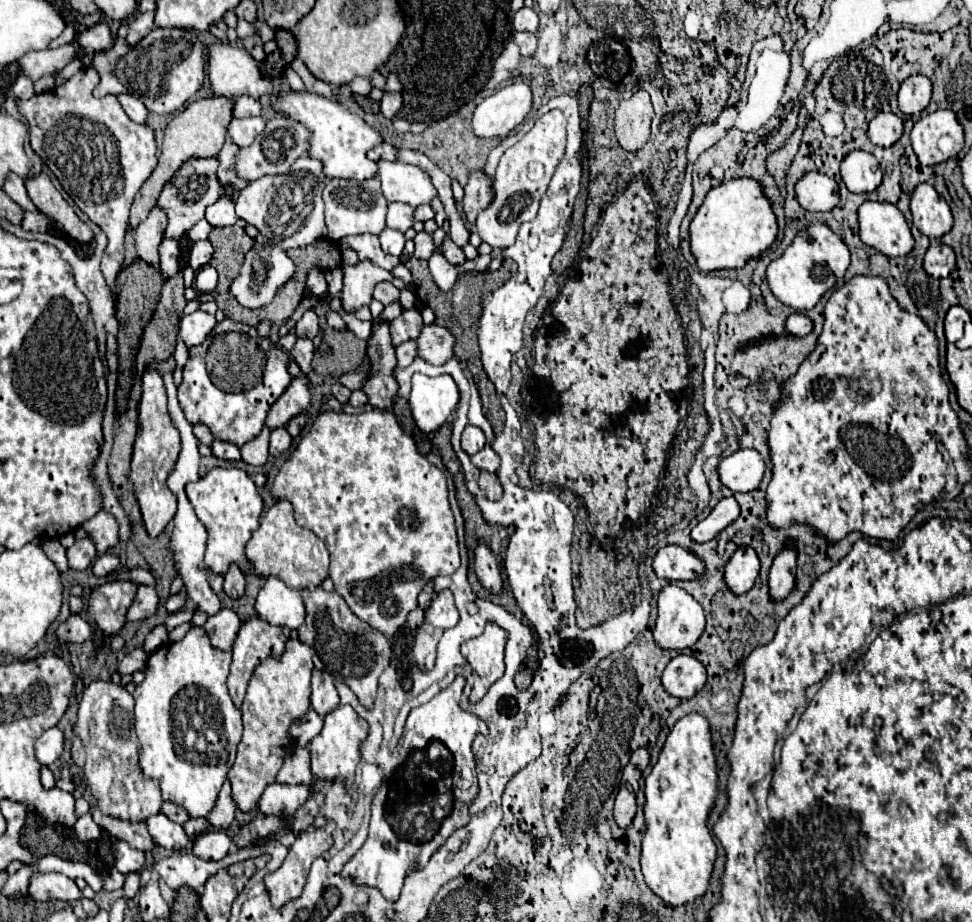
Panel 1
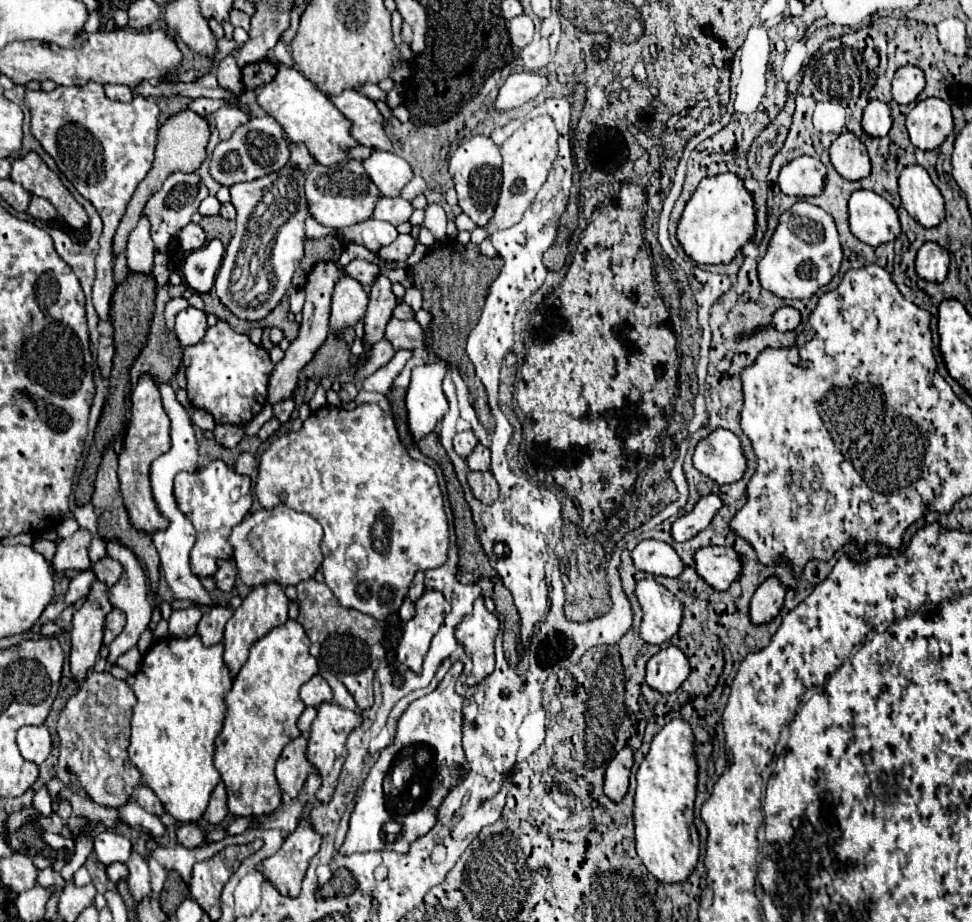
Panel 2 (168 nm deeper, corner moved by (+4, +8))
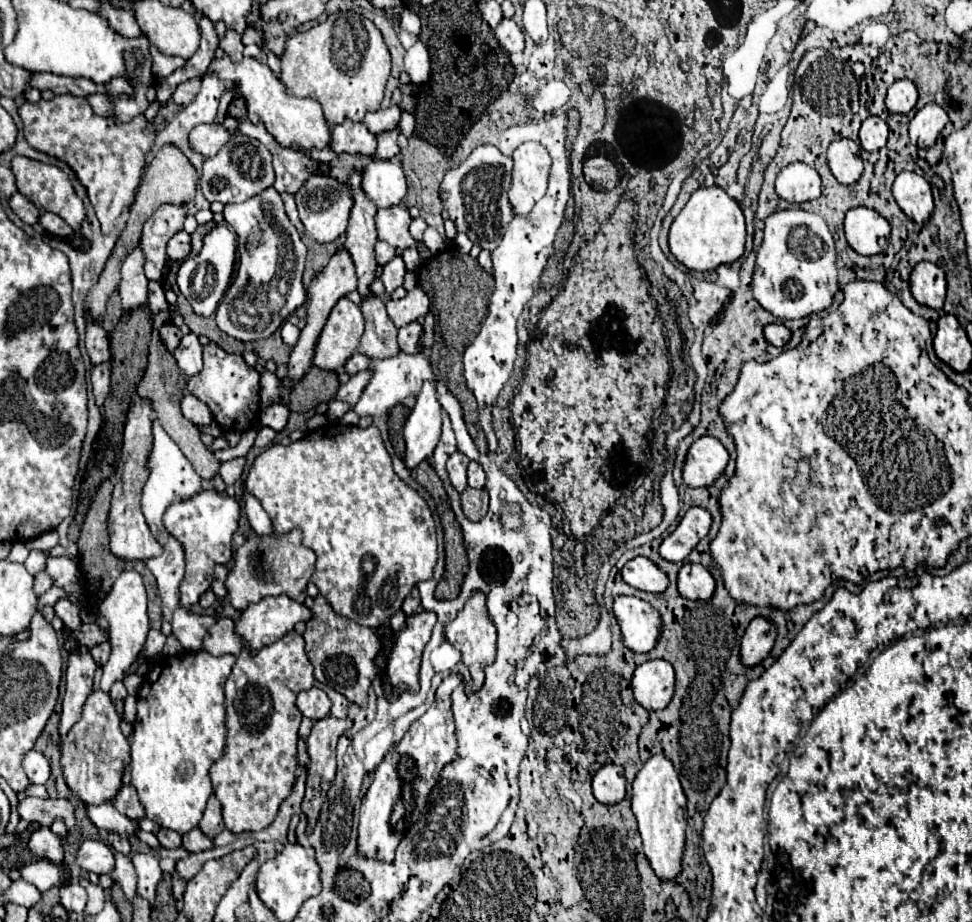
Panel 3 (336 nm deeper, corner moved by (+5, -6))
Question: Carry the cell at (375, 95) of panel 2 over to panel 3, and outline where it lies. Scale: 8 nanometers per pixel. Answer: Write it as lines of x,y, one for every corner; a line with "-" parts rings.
390,106
386,110
376,110
376,112
368,112
366,118
364,118
364,124
366,128
378,136
380,132
388,132
388,130
394,130
400,122
400,116
402,116
402,108
400,106

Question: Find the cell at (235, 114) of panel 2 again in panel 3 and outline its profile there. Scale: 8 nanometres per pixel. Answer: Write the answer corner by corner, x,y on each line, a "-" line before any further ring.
200,124
188,134
190,148
204,158
214,156
230,138
234,138
234,134
230,134
224,126
218,124

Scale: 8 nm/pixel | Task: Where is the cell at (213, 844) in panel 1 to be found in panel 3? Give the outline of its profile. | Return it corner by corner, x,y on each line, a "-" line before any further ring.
160,828
160,830
156,832
156,838
158,838
160,846
164,846
164,848
178,848
180,842
182,842
182,836
180,836
178,832
166,830
166,828

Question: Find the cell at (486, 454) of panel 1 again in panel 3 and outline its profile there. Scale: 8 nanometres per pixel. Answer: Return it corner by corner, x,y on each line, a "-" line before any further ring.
470,462
468,464
468,486
470,488
484,488
486,482
486,474
482,470
482,466
478,462

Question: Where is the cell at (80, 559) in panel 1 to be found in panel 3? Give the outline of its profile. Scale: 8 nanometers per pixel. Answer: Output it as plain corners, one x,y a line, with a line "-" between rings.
40,572
40,574
34,576
34,594
42,596
50,588
52,588
52,580
50,580
50,576
46,572

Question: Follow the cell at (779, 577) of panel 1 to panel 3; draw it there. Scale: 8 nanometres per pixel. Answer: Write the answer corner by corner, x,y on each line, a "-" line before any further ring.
754,618
740,644
740,660
746,668
758,666
772,650
776,640
776,628
766,618

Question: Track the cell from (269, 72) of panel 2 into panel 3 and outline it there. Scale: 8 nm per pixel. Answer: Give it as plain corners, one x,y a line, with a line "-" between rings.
234,98
228,106
228,116
232,118
244,118
246,116
246,102
242,98

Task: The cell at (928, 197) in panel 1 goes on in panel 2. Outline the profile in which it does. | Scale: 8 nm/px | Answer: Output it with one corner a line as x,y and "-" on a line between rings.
903,168
899,174
899,196
909,216
923,228
935,228
945,220
943,196
925,168

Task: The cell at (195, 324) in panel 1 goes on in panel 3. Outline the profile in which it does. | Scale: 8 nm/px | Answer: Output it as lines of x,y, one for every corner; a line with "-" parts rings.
192,332
186,334
180,342
180,346
176,348
174,358
176,358
178,368
188,378
192,378
194,374
200,374
202,372
202,344
198,342
198,336

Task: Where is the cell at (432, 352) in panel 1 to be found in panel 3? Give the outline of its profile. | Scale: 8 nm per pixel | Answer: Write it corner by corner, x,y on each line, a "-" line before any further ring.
378,296
362,298
360,310
366,320
366,330
361,337
358,352
368,358
396,356
400,352
396,344
396,326
386,314
384,300

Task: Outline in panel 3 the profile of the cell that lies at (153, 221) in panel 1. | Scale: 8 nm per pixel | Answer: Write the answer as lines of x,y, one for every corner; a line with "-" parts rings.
136,248
122,264
122,282
120,282
120,298
122,298
122,312
128,314
146,304
148,296
148,280
144,276
144,254

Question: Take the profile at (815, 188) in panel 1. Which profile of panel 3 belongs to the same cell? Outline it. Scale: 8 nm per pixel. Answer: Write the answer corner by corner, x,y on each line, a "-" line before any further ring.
792,162
778,172
776,192
780,198
796,204
814,200
820,196
820,176
812,166

